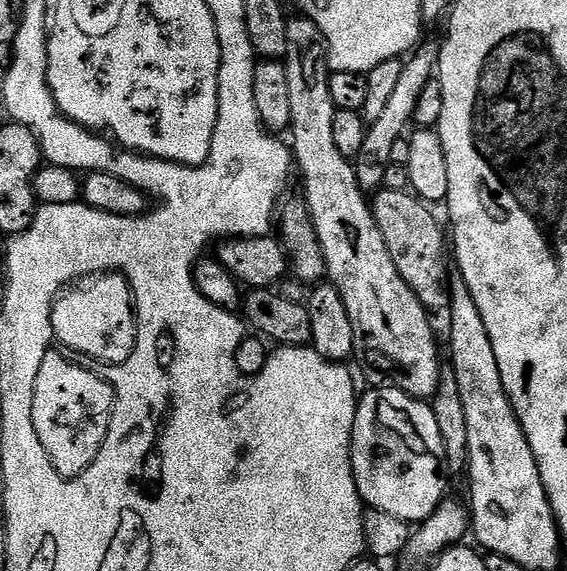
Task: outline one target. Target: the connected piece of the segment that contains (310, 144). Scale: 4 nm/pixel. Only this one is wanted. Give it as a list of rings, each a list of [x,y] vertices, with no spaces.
[[[305,17],[287,18],[286,25],[288,27],[288,45],[284,62],[288,69],[288,89],[292,96],[292,121],[290,122],[289,138],[294,138],[292,142],[292,159],[296,164],[296,171],[302,174],[302,191],[306,207],[310,210],[310,220],[316,231],[318,244],[322,250],[322,256],[326,262],[326,272],[328,281],[340,293],[340,297],[344,301],[344,309],[348,309],[348,318],[352,320],[352,337],[354,338],[354,354],[353,362],[358,362],[360,370],[366,374],[366,379],[370,385],[374,387],[395,387],[404,393],[408,393],[414,399],[423,401],[429,400],[436,393],[438,388],[438,373],[440,370],[440,362],[438,363],[438,343],[434,340],[434,331],[430,328],[431,316],[428,314],[427,308],[422,306],[422,302],[416,297],[416,293],[412,293],[412,289],[408,289],[408,285],[404,281],[404,277],[400,277],[400,269],[396,269],[396,261],[392,261],[392,253],[388,253],[388,245],[384,245],[384,237],[380,233],[380,229],[374,220],[374,213],[371,204],[368,202],[367,192],[360,189],[360,185],[356,181],[356,173],[354,172],[354,163],[345,159],[340,153],[340,149],[336,149],[336,141],[332,138],[332,117],[336,108],[332,105],[332,93],[328,93],[328,81],[332,74],[332,63],[328,58],[328,41],[324,37],[322,29],[315,25],[310,19]]]

